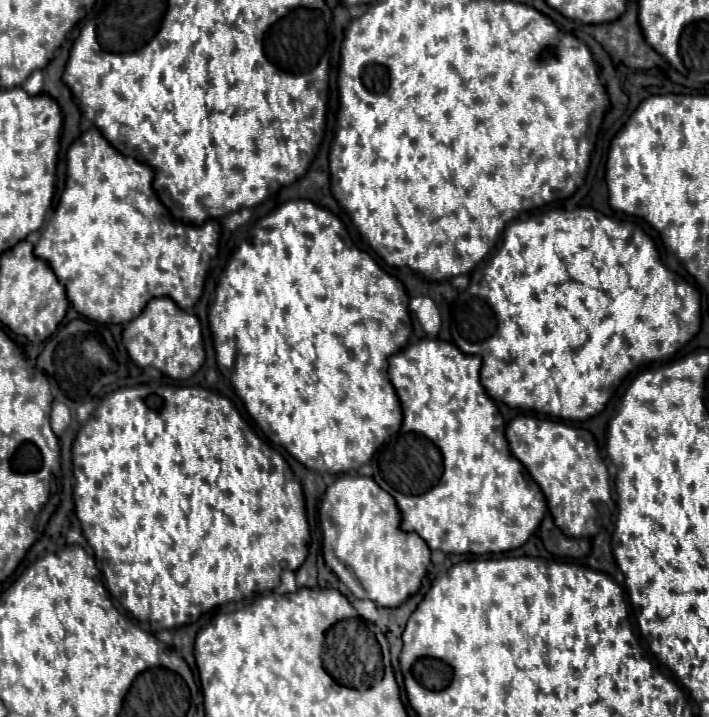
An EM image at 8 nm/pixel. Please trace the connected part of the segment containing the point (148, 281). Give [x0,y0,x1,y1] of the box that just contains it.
[35,127,221,323]

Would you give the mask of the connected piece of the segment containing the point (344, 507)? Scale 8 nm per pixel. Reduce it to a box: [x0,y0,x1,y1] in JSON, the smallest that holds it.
[321,475,431,607]

